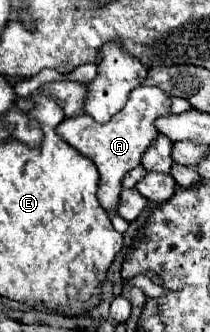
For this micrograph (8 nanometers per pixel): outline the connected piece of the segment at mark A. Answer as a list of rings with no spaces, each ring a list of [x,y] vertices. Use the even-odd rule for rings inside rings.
[[[138,86],[130,92],[128,102],[122,108],[122,112],[112,116],[106,124],[98,124],[90,116],[82,114],[82,116],[76,116],[76,118],[64,118],[56,128],[56,132],[70,146],[74,146],[80,154],[84,154],[86,158],[90,158],[96,164],[96,168],[100,172],[98,200],[106,208],[106,212],[110,214],[110,220],[112,220],[114,228],[120,234],[124,234],[128,230],[128,222],[122,220],[114,212],[114,206],[118,204],[118,196],[120,196],[120,190],[122,190],[122,178],[124,178],[126,172],[130,172],[132,168],[136,168],[140,164],[142,154],[146,152],[146,148],[158,136],[154,120],[158,116],[166,116],[166,114],[170,114],[170,96],[164,94],[160,88],[154,88],[154,86]]]

